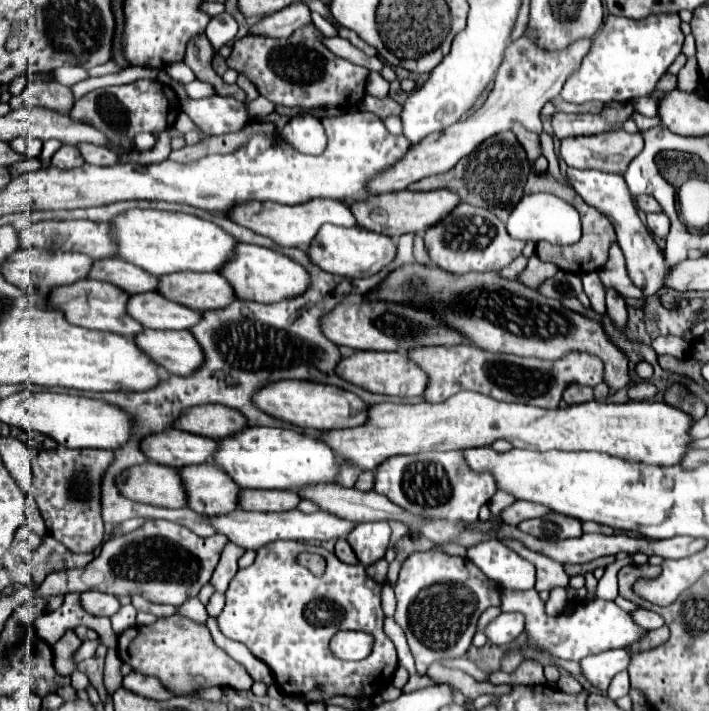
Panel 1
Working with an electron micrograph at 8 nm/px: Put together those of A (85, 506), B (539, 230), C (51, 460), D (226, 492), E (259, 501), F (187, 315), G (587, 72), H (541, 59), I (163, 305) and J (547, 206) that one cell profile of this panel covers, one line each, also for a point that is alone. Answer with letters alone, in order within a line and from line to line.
A C
B J
D
E
F I
G
H

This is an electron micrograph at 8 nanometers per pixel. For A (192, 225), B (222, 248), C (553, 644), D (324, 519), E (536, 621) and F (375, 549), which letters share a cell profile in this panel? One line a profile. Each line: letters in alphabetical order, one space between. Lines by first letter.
A B
C E
D
F

